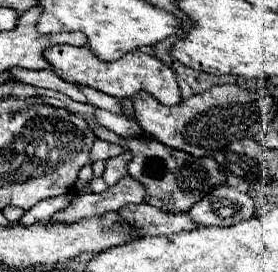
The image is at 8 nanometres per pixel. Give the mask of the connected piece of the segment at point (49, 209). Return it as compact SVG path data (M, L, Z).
M70 193L70 195L60 195L60 197L44 199L44 201L40 201L36 207L28 209L18 223L22 225L32 225L32 223L38 223L38 221L48 221L56 211L62 211L64 207L68 207L70 201L72 201L72 197L74 197L74 195Z

